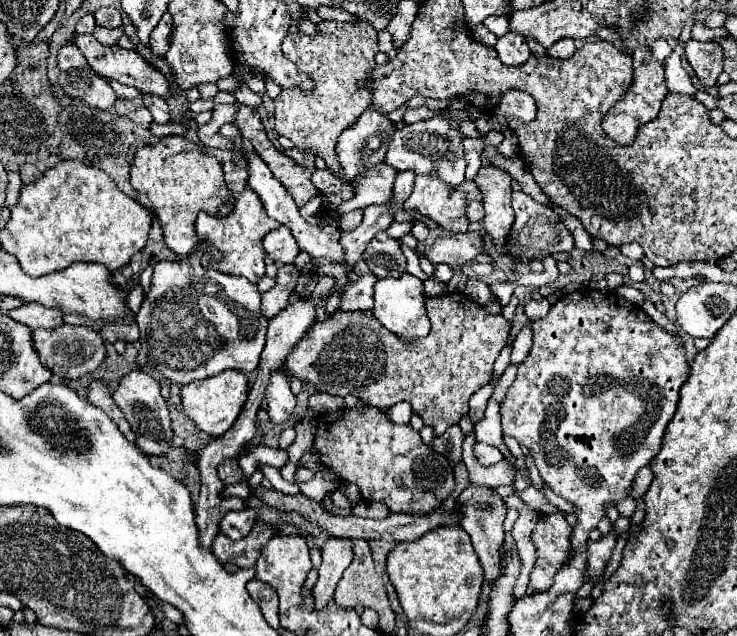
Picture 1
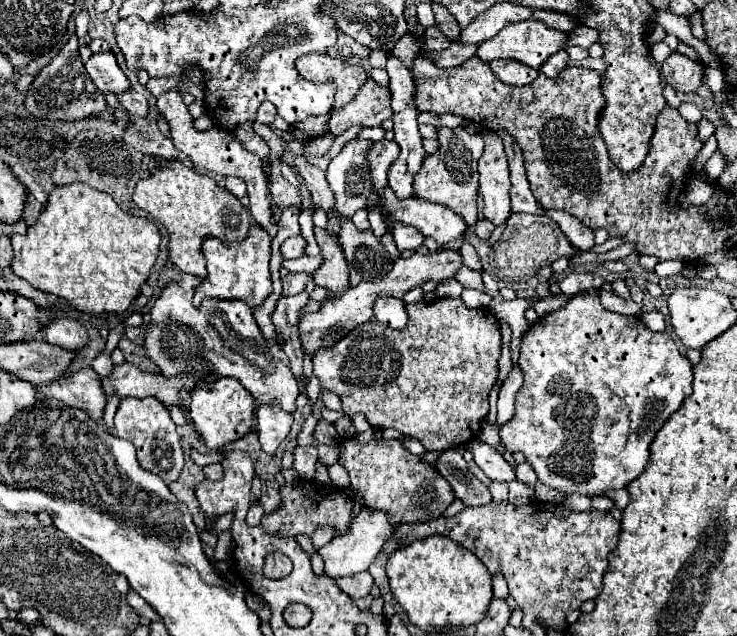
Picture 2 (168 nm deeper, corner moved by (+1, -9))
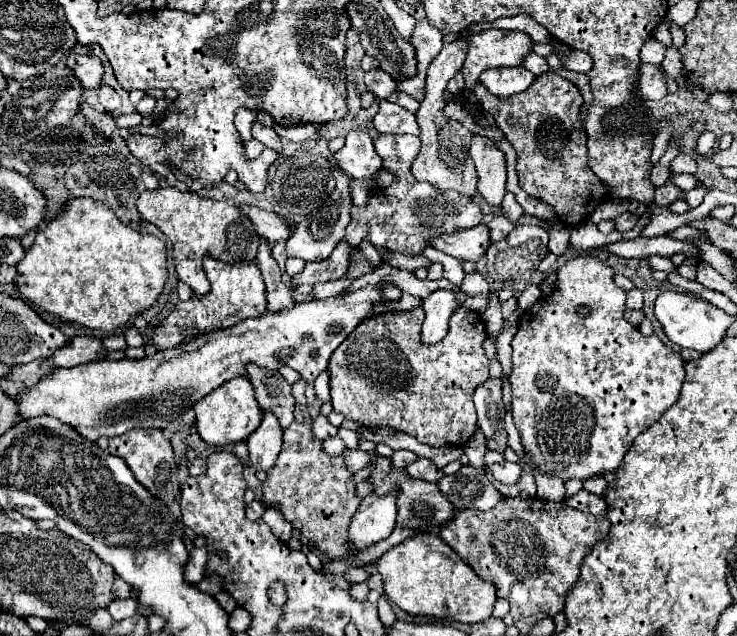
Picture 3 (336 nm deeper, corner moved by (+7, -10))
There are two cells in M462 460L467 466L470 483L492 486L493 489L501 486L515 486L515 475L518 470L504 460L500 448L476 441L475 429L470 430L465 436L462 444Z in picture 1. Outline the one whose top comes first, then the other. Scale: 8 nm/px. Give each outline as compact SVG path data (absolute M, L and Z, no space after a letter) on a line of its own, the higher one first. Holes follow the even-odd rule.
M472 429L465 436L462 444L462 460L467 466L470 483L492 486L493 489L501 486L515 486L515 475L518 470L504 459L491 466L479 464L474 456L474 444L476 444L476 436L475 429Z
M476 441L476 444L474 444L474 456L477 462L483 466L491 466L504 459L500 448L480 441Z

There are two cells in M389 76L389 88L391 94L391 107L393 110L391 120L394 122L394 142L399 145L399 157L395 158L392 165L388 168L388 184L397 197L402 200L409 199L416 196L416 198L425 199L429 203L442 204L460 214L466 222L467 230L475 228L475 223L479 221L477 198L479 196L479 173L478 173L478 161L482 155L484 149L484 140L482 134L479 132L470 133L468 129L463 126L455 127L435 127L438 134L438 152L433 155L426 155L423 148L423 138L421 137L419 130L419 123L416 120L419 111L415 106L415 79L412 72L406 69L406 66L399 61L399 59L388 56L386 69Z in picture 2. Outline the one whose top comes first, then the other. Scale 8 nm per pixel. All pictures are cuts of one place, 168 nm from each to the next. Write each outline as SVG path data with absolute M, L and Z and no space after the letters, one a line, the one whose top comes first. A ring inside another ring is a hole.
M388 56L386 69L389 76L389 88L391 94L391 107L393 110L391 120L394 122L394 142L399 145L399 157L395 158L392 165L388 168L388 184L397 197L402 200L415 196L413 190L413 180L427 157L423 148L423 138L419 130L419 123L416 120L419 111L415 106L415 79L412 72L399 59Z
M463 126L455 127L435 127L438 134L438 152L433 155L427 155L413 180L413 190L416 198L425 199L429 203L442 204L460 214L466 222L467 230L475 228L475 223L479 221L477 198L479 196L479 173L478 161L484 149L484 140L479 132L470 133Z

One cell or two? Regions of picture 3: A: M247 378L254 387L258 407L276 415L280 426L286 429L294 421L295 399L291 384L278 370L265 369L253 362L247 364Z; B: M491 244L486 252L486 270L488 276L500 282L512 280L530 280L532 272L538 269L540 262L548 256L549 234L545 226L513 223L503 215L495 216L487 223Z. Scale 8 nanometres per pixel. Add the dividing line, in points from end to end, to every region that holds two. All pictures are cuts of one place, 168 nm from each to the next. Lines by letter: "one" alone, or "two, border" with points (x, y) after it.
A: one
B: two, border (517, 223), (502, 238), (491, 242)

